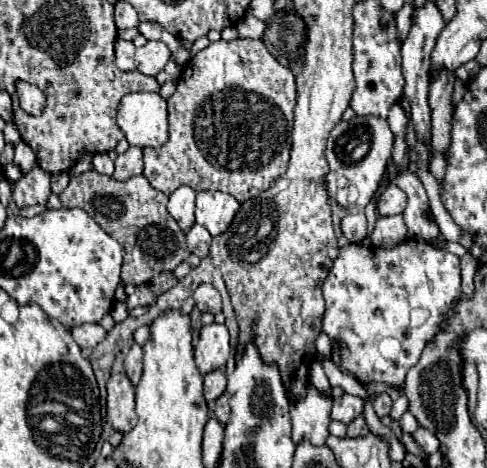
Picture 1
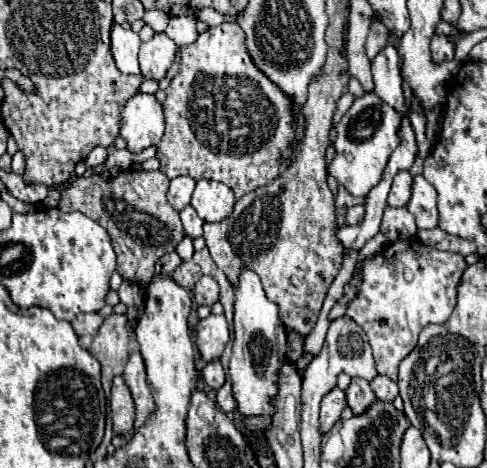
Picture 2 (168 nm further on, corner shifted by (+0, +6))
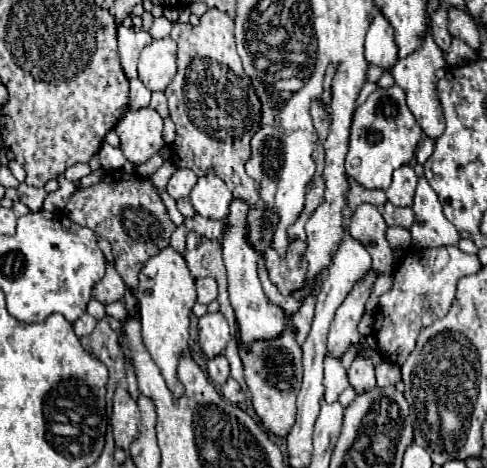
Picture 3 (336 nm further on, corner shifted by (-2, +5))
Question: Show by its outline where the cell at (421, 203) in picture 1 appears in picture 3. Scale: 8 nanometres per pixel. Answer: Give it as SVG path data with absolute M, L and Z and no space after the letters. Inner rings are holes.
M424 178L418 180L412 208L416 212L416 220L410 228L414 248L436 248L458 244L460 240L458 230L450 220L446 220L436 192Z

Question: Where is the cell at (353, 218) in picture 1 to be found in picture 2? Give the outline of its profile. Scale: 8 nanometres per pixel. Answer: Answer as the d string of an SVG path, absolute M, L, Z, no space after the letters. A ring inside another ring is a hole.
M354 205L346 213L346 223L348 225L358 225L364 219L364 205Z

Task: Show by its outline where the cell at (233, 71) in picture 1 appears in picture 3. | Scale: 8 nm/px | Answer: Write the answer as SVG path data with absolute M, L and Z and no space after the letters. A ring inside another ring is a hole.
M208 8L198 26L176 22L170 32L170 38L178 44L178 72L166 92L170 118L176 124L172 150L178 158L176 166L192 168L196 176L210 172L220 176L232 194L246 198L254 206L258 202L258 186L250 182L244 164L250 156L250 138L258 130L260 102L242 70L232 28L234 20L228 14Z

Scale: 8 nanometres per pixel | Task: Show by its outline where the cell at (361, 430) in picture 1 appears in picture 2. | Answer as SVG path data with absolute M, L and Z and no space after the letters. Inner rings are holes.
M354 377L350 387L346 389L346 399L348 399L348 407L352 409L354 415L366 413L366 409L376 403L376 395L372 393L368 381L358 379L358 377Z

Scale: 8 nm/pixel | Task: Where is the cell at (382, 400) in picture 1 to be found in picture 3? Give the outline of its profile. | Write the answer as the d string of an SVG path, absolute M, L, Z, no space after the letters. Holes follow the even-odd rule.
M382 362L378 368L376 368L376 382L378 386L390 386L390 384L396 384L400 380L400 368L392 362Z

